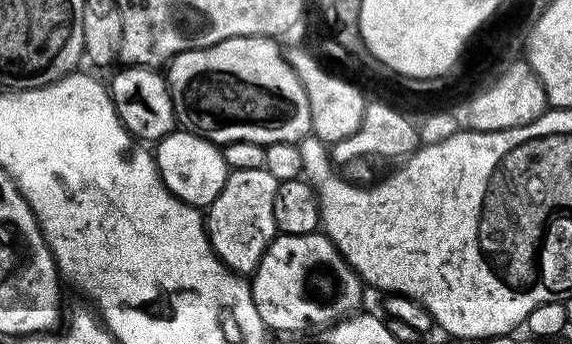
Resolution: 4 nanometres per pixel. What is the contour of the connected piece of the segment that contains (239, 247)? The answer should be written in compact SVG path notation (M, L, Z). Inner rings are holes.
M266 166L253 169L230 170L227 181L207 208L205 230L214 253L230 271L249 277L257 270L263 253L277 238L275 225L275 193L278 181Z

